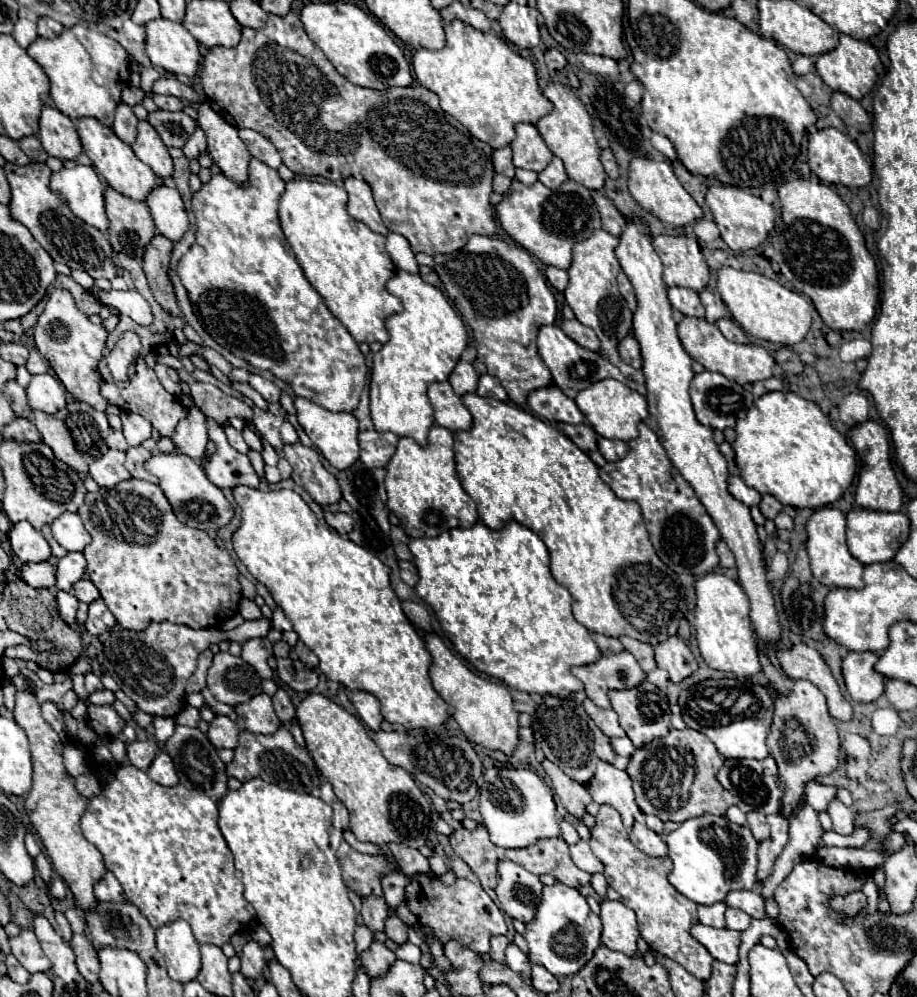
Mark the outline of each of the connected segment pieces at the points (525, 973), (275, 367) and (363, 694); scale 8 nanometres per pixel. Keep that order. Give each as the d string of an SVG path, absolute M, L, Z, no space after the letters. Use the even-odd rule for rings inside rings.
M509 943L509 947L505 949L505 955L507 955L507 965L523 979L531 979L531 961L529 957L515 945L515 943Z
M251 159L249 187L235 185L223 173L213 175L209 183L203 183L203 187L193 193L197 239L179 261L177 271L189 293L195 315L221 347L249 361L253 367L271 371L275 377L289 383L299 397L311 399L329 411L353 411L367 379L365 357L345 325L329 311L323 297L307 281L285 239L279 221L279 199L283 191L285 181L259 159Z
M353 691L351 693L351 701L357 707L357 713L363 719L363 723L367 725L367 729L377 731L381 721L383 721L381 711L379 711L381 709L379 701L371 693L367 693L367 691Z

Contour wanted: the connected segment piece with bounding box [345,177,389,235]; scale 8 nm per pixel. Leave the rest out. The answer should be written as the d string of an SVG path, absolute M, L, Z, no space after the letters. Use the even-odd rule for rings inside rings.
M347 177L345 179L345 191L349 193L349 203L347 203L349 215L357 221L363 221L371 231L387 235L389 229L385 227L385 223L377 211L371 187L363 179Z

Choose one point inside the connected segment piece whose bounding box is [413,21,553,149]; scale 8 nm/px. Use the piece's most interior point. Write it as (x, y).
(488, 87)

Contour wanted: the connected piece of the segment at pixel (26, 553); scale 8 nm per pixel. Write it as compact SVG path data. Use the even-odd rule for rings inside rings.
M19 521L15 525L11 525L9 529L9 541L11 541L11 549L13 553L23 561L47 561L51 557L51 547L47 543L47 539L41 535L41 531L33 529L33 525L29 525L29 521Z

